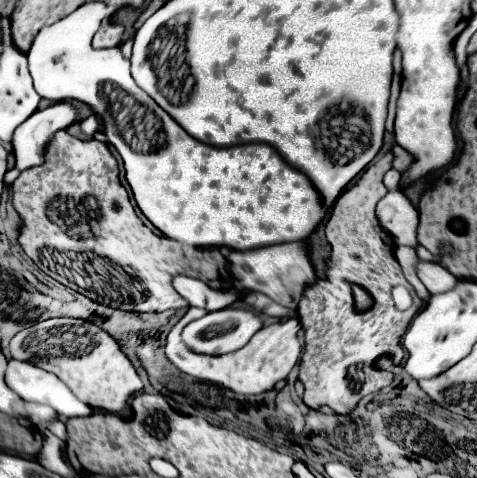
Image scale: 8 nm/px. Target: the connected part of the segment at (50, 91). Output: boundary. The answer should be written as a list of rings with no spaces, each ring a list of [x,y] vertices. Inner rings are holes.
[[[86,2],[82,4],[80,8],[76,8],[72,14],[68,14],[66,18],[58,20],[56,24],[52,26],[44,26],[34,42],[32,42],[32,48],[30,52],[26,54],[28,56],[28,68],[30,68],[30,74],[34,78],[34,88],[36,92],[46,98],[46,100],[52,100],[52,102],[66,102],[66,100],[78,100],[86,106],[92,108],[92,112],[100,118],[102,122],[102,132],[106,136],[106,140],[118,150],[118,154],[122,156],[124,160],[124,168],[126,168],[126,180],[132,188],[132,194],[134,194],[134,200],[138,204],[138,208],[142,210],[142,214],[168,238],[172,240],[178,240],[178,242],[186,242],[186,244],[192,244],[192,246],[228,246],[232,250],[252,250],[252,248],[262,248],[262,246],[272,246],[272,244],[284,244],[284,242],[296,242],[296,240],[304,240],[308,238],[316,226],[324,220],[326,216],[326,206],[324,206],[324,200],[320,196],[320,192],[316,190],[316,186],[296,168],[292,168],[288,162],[284,162],[280,158],[280,154],[268,146],[268,144],[240,144],[240,146],[232,146],[232,148],[214,148],[214,146],[208,146],[208,144],[202,144],[198,140],[194,140],[192,136],[188,136],[184,132],[184,128],[180,128],[168,112],[164,112],[142,88],[138,88],[138,84],[132,80],[130,76],[130,62],[122,56],[122,52],[118,48],[108,48],[108,50],[94,50],[90,46],[92,42],[92,36],[96,34],[96,30],[100,28],[102,20],[106,16],[106,4],[104,2]]]

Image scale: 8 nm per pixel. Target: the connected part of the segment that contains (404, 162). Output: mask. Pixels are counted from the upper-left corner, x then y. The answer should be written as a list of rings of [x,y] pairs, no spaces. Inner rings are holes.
[[[397,144],[393,146],[392,152],[394,152],[392,168],[398,170],[399,172],[406,171],[413,162],[413,157],[411,156],[411,158],[408,158],[408,152]]]

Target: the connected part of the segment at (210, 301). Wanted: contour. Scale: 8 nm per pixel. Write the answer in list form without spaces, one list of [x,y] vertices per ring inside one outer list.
[[[182,275],[174,277],[174,288],[190,302],[190,306],[206,308],[210,312],[230,306],[241,296],[241,293],[235,289],[229,291],[216,290],[198,279]]]

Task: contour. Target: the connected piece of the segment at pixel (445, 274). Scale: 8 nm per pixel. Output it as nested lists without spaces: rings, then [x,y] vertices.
[[[418,260],[416,274],[432,294],[448,292],[458,282],[458,278],[454,274],[450,274],[444,266],[440,266],[436,262],[428,262],[428,260]]]

